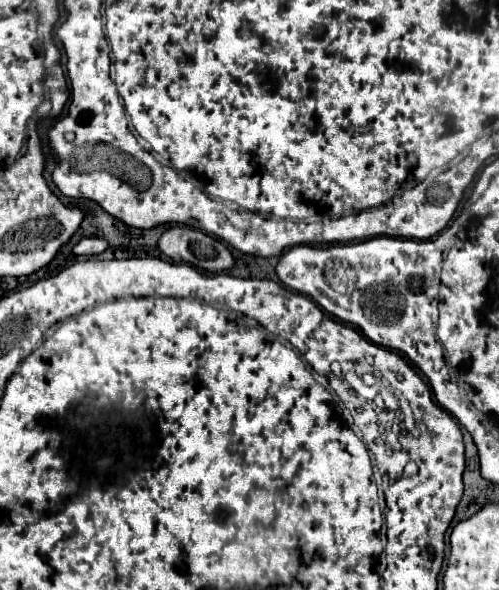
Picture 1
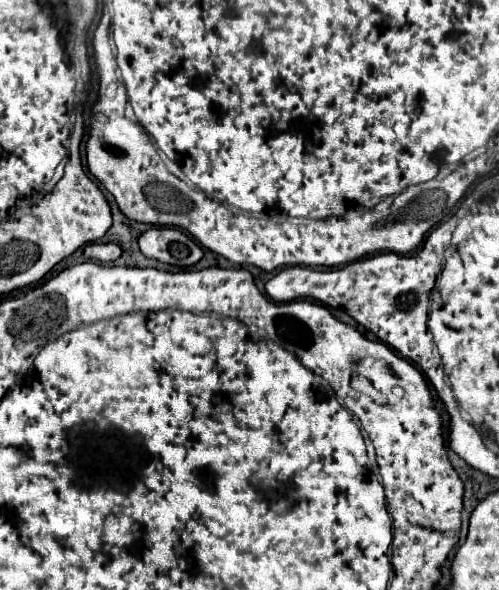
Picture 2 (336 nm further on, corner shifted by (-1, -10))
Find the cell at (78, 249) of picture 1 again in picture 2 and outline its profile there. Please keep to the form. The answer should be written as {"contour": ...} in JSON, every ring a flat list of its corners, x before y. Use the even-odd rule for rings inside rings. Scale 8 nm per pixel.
{"contour":[[92,242,84,248,84,256,88,260,94,260,94,262,114,262,118,256,122,254,122,248,118,244,102,244,102,242]]}

